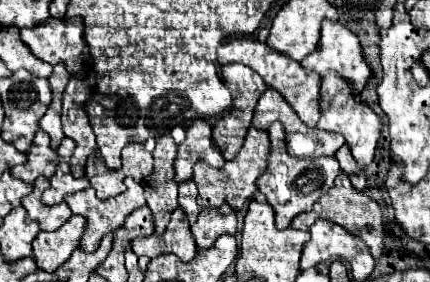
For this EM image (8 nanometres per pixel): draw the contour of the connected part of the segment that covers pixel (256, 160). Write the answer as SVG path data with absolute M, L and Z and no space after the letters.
M250 128L242 150L232 162L226 162L224 168L214 170L208 164L196 164L192 180L198 186L198 206L200 208L220 208L222 204L228 204L234 212L242 210L242 206L250 202L252 194L256 192L256 178L266 170L266 156L270 154L268 142L270 140L266 132L258 132L256 128Z

